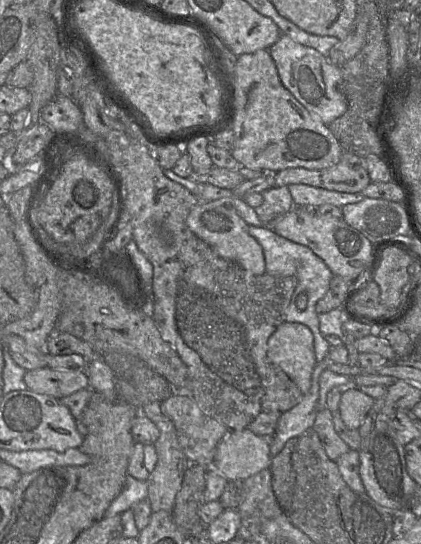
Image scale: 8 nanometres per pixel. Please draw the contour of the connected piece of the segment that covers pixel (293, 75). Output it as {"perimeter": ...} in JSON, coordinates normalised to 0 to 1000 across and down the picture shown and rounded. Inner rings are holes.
{"perimeter":[[[670,63],[637,94],[653,114],[670,154],[736,210],[779,232],[822,206],[824,184],[800,165],[810,145],[810,121],[789,118],[774,103],[746,88],[705,79],[677,63]]]}

